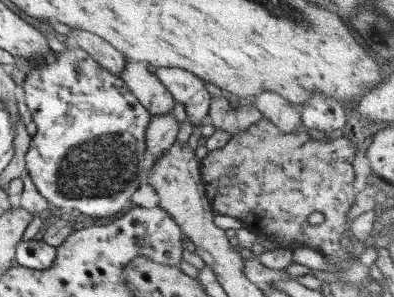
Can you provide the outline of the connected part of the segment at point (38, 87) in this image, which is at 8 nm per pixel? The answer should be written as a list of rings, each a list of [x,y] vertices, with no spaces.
[[[69,38],[53,63],[40,63],[24,78],[24,103],[30,111],[35,133],[25,153],[25,172],[48,207],[70,209],[84,218],[110,217],[128,209],[128,200],[139,187],[144,161],[145,129],[152,115],[130,93],[120,76],[100,67]]]

